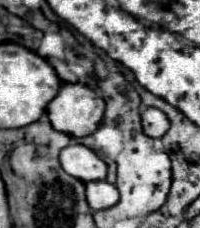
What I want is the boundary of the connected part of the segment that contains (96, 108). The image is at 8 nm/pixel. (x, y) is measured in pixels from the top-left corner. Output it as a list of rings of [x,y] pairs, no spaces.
[[[64,83],[60,93],[48,103],[46,113],[56,131],[62,131],[74,137],[86,137],[86,135],[92,135],[100,127],[100,121],[104,115],[104,99],[98,97],[96,91],[92,91],[90,87],[82,83]]]

